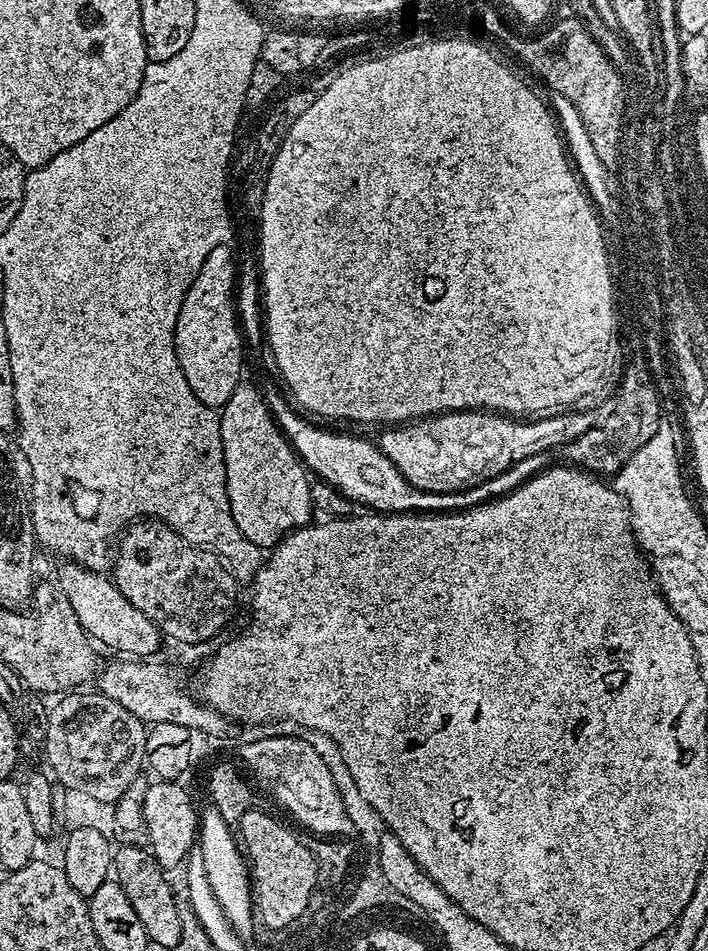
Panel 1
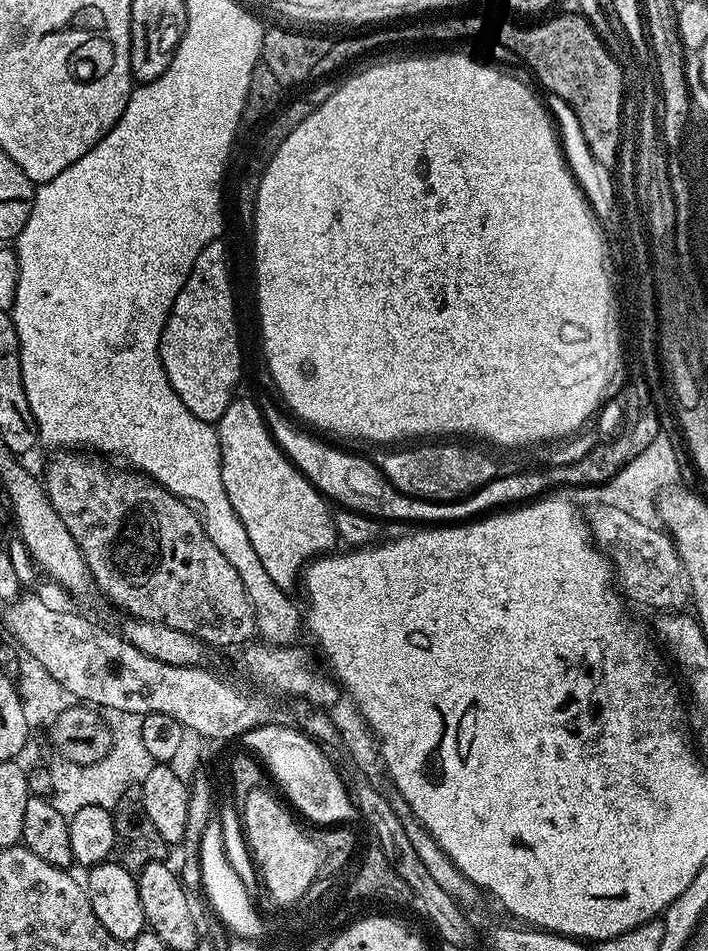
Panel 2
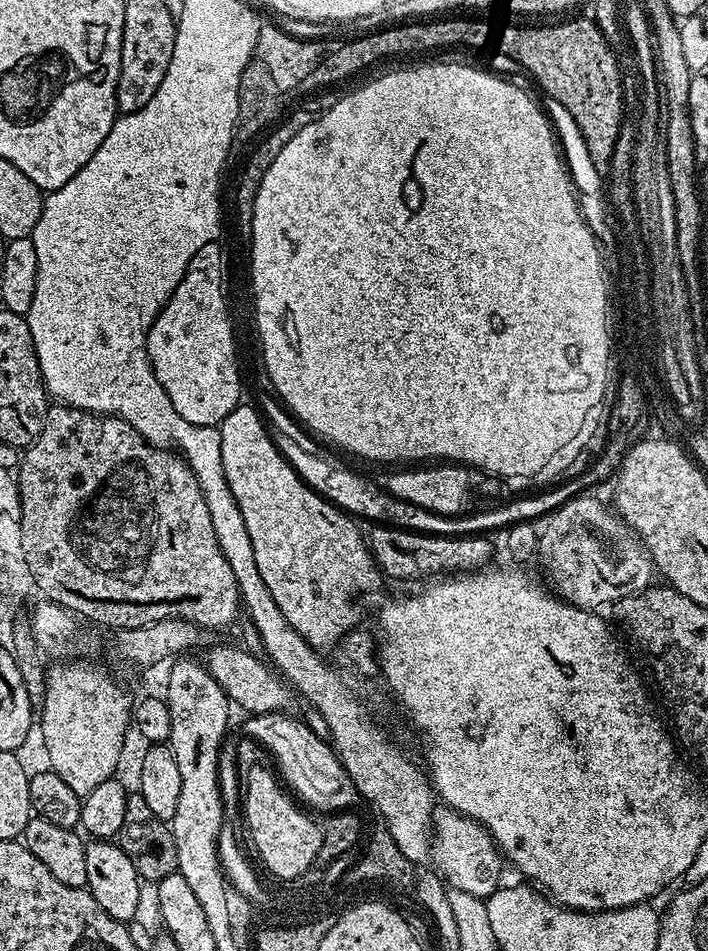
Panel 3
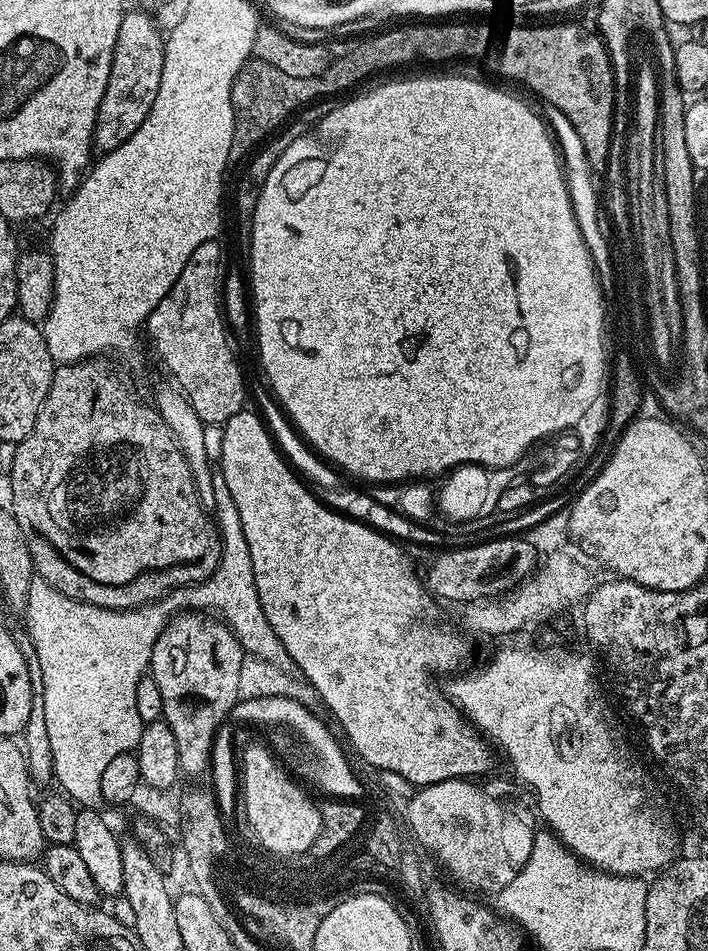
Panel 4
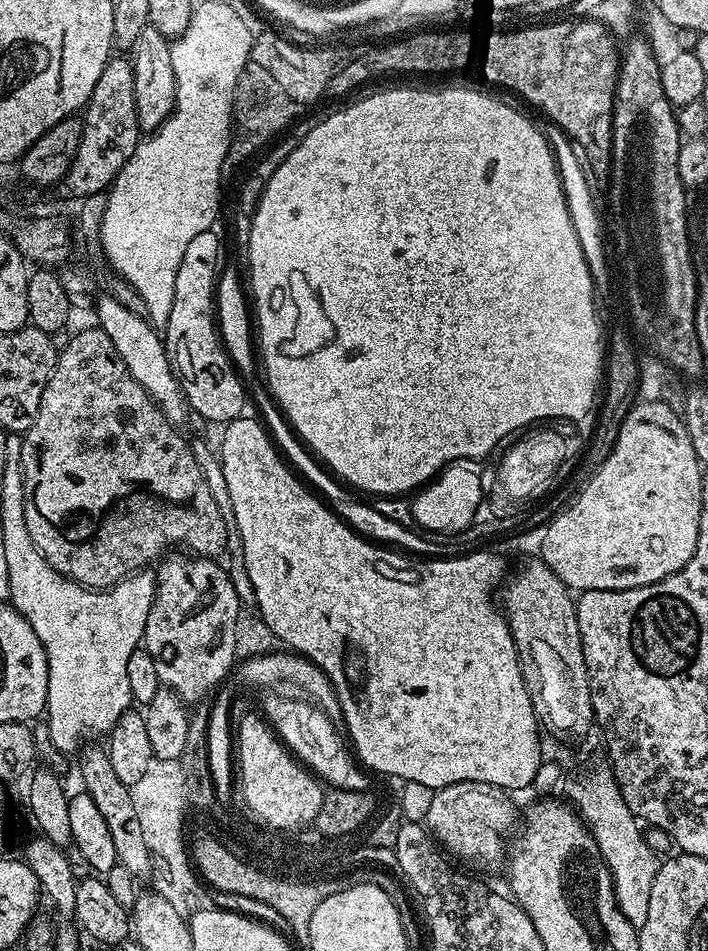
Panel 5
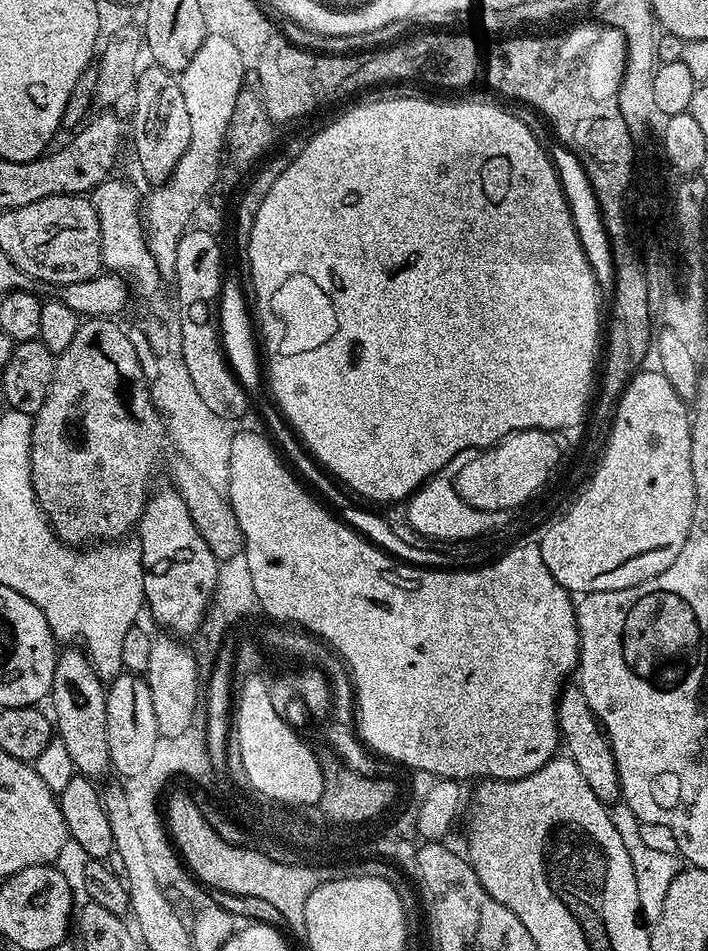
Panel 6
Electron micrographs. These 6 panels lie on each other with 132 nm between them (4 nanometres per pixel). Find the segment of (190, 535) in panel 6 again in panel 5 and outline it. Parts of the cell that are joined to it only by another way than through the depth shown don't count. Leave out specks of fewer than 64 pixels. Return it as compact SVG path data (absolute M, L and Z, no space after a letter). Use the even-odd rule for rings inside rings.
M195 554L180 555L184 556L165 555L155 569L156 593L150 614L146 614L142 646L150 658L154 658L154 667L158 670L161 685L175 692L185 705L195 706L207 701L223 685L220 683L227 678L232 663L233 668L237 663L235 622L240 616L241 605L229 573L223 567L220 569L215 559Z

